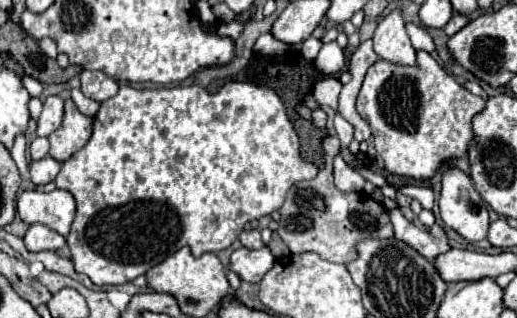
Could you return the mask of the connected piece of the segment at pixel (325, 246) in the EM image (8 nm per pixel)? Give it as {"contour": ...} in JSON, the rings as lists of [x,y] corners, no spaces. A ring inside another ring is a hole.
{"contour":[[[326,136],[322,140],[322,150],[324,150],[324,166],[318,170],[318,176],[308,182],[298,182],[288,190],[288,196],[280,208],[280,228],[278,236],[284,240],[284,244],[290,248],[292,254],[302,254],[302,252],[316,252],[320,258],[330,260],[330,262],[350,262],[354,258],[356,244],[364,238],[380,238],[380,208],[382,204],[370,198],[366,192],[340,192],[334,186],[332,178],[332,160],[340,152],[340,142],[338,136]]]}

